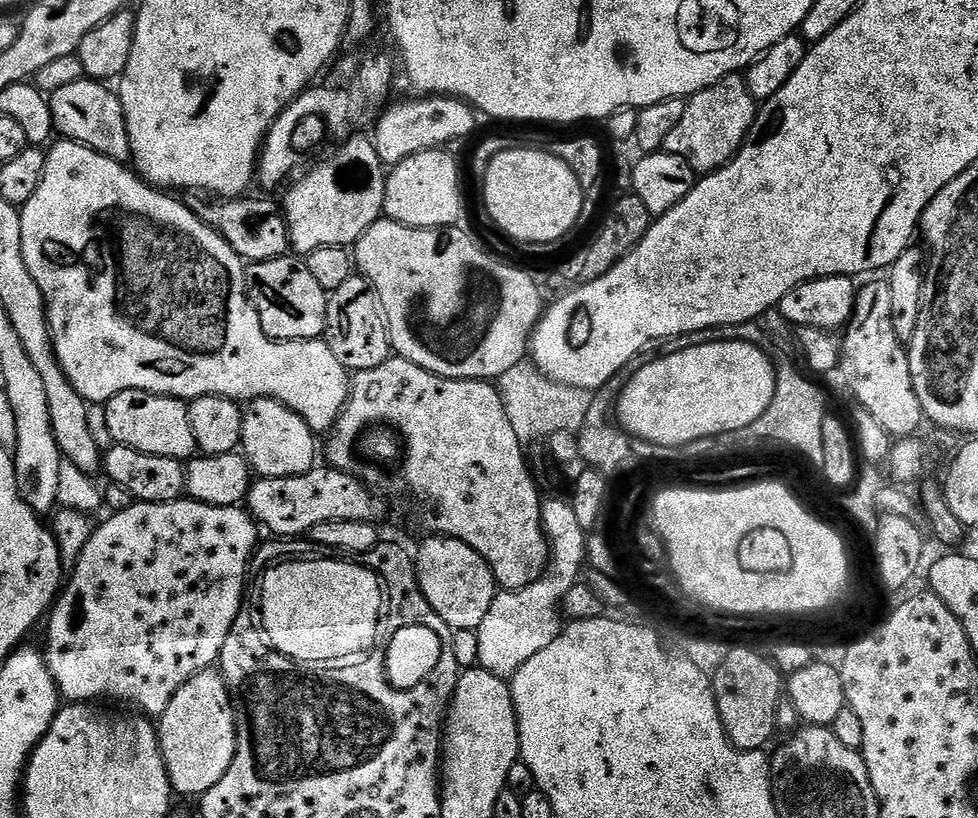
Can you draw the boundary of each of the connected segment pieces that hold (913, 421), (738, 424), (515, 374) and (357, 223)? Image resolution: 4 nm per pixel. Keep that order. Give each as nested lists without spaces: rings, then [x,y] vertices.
[[[872,278],[869,284],[861,283],[856,294],[856,305],[852,318],[842,332],[840,341],[839,375],[844,375],[848,388],[852,391],[855,403],[870,414],[882,430],[886,430],[893,438],[912,438],[917,435],[920,423],[925,423],[926,417],[918,402],[918,394],[914,394],[914,381],[910,378],[910,362],[905,341],[894,334],[894,318],[890,314],[890,286],[887,279]]]
[[[723,340],[722,342],[710,342],[709,344],[703,344],[702,346],[694,346],[690,350],[682,350],[681,352],[672,350],[669,352],[670,352],[669,356],[660,356],[657,358],[657,360],[652,360],[649,362],[649,364],[642,365],[641,368],[638,369],[637,372],[634,373],[633,376],[629,378],[628,385],[626,385],[625,388],[621,390],[620,396],[618,392],[618,399],[615,401],[615,404],[614,404],[615,419],[618,421],[619,427],[623,429],[625,432],[627,432],[629,435],[635,437],[637,441],[644,441],[647,444],[657,444],[662,447],[676,448],[676,449],[681,450],[682,448],[686,447],[688,443],[697,442],[698,439],[704,439],[707,436],[710,436],[713,438],[720,438],[720,436],[724,436],[724,435],[728,436],[729,434],[733,434],[736,431],[742,430],[743,427],[750,426],[750,424],[754,422],[755,419],[761,418],[762,414],[766,413],[766,408],[770,406],[771,400],[775,396],[775,388],[776,388],[775,366],[772,365],[772,360],[770,359],[770,357],[768,357],[763,352],[763,350],[761,350],[759,346],[756,344],[747,344],[746,342],[742,342],[741,340]]]
[[[528,362],[511,367],[506,374],[500,376],[498,386],[510,426],[522,442],[538,438],[544,440],[554,433],[576,434],[584,424],[593,395],[589,389],[557,384]]]
[[[352,134],[339,147],[329,160],[314,165],[282,199],[284,221],[288,223],[288,242],[293,253],[307,254],[322,246],[348,248],[355,245],[356,240],[362,238],[362,234],[366,234],[366,230],[370,230],[370,226],[384,216],[388,181],[386,165],[378,158],[378,150],[372,145],[371,139],[364,134]]]

